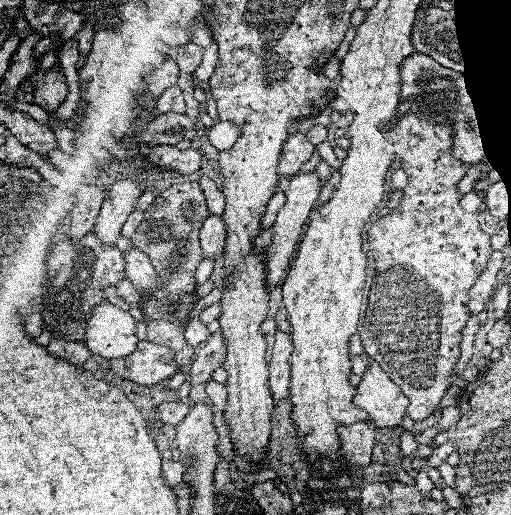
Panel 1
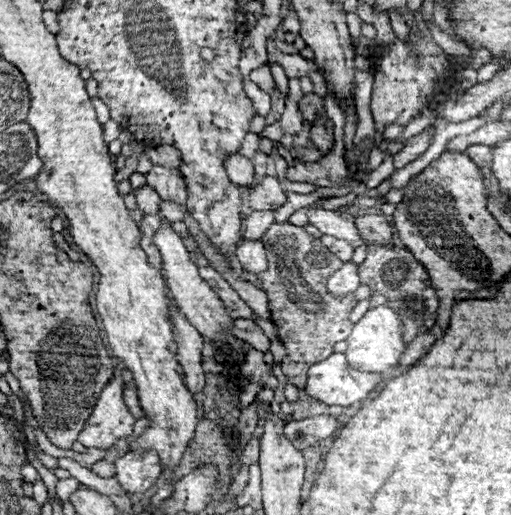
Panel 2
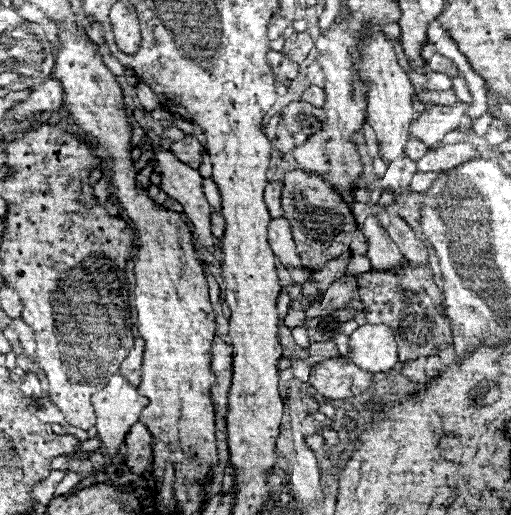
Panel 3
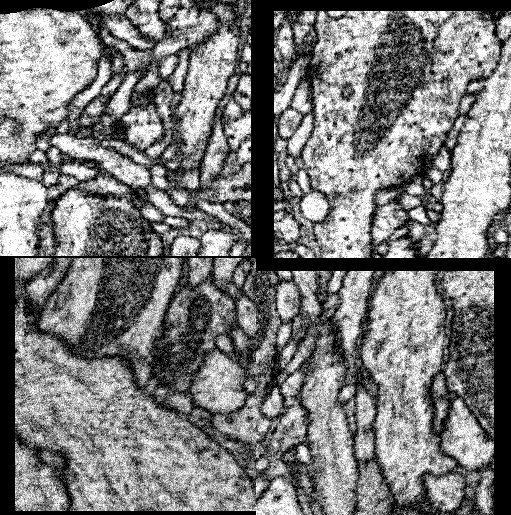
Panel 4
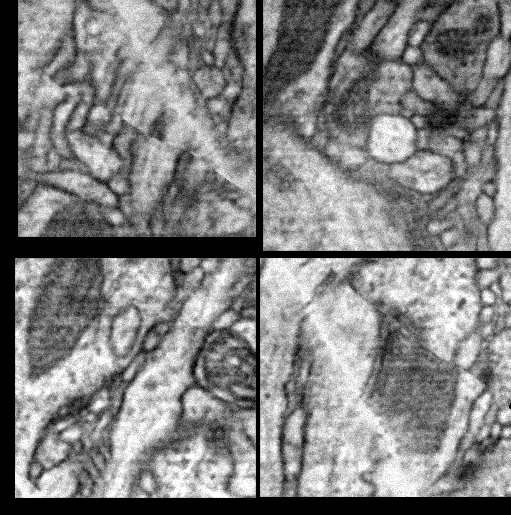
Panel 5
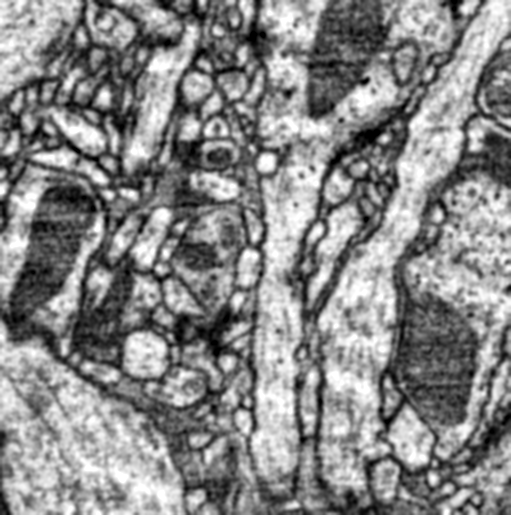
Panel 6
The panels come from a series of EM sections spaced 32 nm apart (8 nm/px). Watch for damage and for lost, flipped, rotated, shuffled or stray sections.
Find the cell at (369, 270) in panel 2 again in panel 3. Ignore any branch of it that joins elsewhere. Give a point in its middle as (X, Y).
(407, 300)

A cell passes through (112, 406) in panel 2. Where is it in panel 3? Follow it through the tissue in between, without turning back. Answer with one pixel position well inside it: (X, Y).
(116, 406)

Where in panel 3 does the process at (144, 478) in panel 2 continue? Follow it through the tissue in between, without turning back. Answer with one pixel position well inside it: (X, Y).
(138, 442)

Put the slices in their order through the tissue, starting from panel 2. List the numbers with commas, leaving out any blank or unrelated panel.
2, 4, 1, 6, 5, 3

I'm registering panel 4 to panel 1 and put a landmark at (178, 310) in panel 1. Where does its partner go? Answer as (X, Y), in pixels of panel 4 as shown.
(257, 382)

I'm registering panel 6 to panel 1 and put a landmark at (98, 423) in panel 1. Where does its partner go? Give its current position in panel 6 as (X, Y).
(125, 443)

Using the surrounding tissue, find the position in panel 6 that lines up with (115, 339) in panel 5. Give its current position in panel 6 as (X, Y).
(396, 72)

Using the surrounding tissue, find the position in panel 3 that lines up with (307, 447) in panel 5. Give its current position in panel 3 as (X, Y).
(206, 374)

